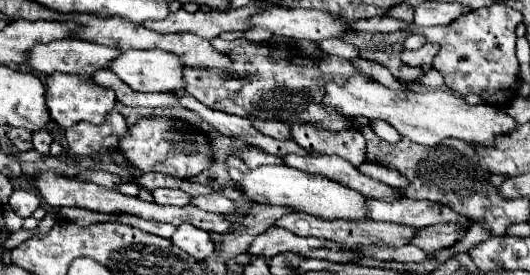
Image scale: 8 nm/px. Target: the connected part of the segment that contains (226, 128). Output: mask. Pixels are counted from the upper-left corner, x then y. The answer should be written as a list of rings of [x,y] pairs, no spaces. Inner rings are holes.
[[[181,95],[179,97],[179,103],[191,111],[195,111],[197,115],[201,115],[203,119],[207,119],[215,129],[219,129],[221,133],[229,135],[229,137],[235,137],[235,139],[241,139],[245,141],[247,145],[251,147],[257,147],[265,153],[271,153],[271,155],[277,155],[281,157],[283,153],[307,153],[305,149],[301,149],[293,139],[289,141],[277,141],[277,139],[271,139],[263,133],[259,133],[253,123],[245,117],[233,117],[233,115],[227,115],[227,113],[221,113],[221,111],[213,111],[213,109],[207,109],[203,103],[199,103],[195,97],[191,95]]]

